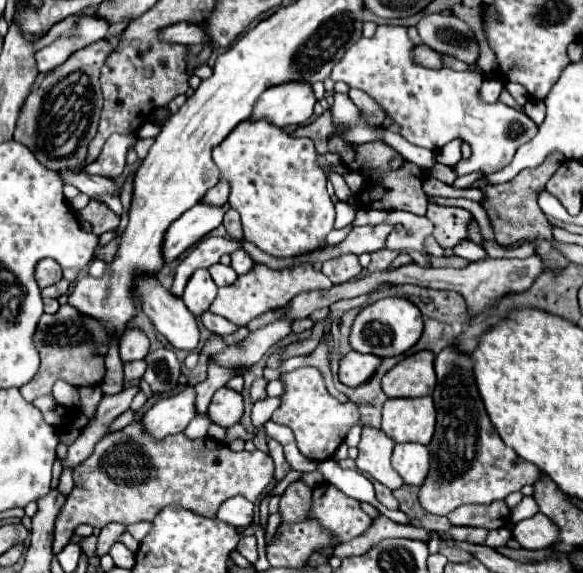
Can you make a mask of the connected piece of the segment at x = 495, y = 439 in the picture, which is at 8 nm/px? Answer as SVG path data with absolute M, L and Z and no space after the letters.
M445 347L435 357L437 431L429 443L429 473L419 489L419 503L431 515L449 515L459 505L489 505L541 479L541 469L521 459L495 433L473 381L469 355Z

